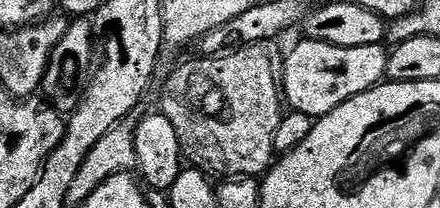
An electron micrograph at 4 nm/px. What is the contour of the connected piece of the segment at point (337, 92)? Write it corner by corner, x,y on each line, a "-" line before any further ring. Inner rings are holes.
307,39
301,40
301,45
296,45
292,50
287,50
284,59
284,75
282,78
282,97
285,102
288,101
293,110
298,113
305,113
314,119
325,117
330,111
334,111
334,107
338,107
342,103
346,103
354,95
362,95
368,89
381,84
386,77
386,63
388,62
389,50
384,45
371,45
370,47
334,47
330,43
322,43
321,41
309,41

